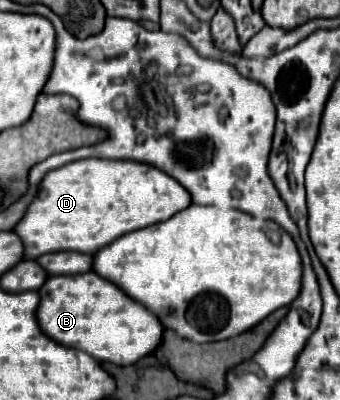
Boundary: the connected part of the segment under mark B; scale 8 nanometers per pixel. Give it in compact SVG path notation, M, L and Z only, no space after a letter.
M95 272L49 276L37 292L41 298L37 306L39 328L45 336L65 348L81 350L95 360L115 366L129 366L153 352L161 342L163 326L159 326L157 318Z

